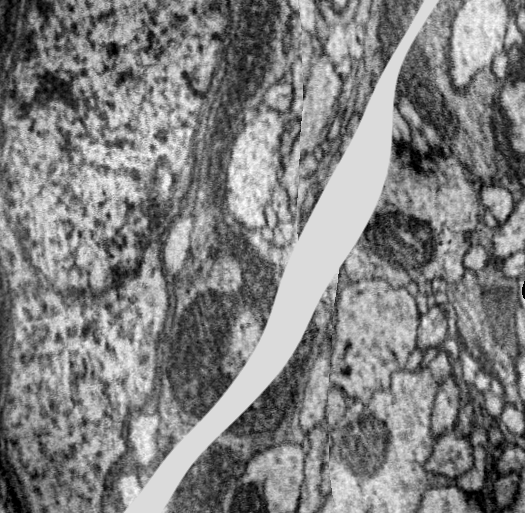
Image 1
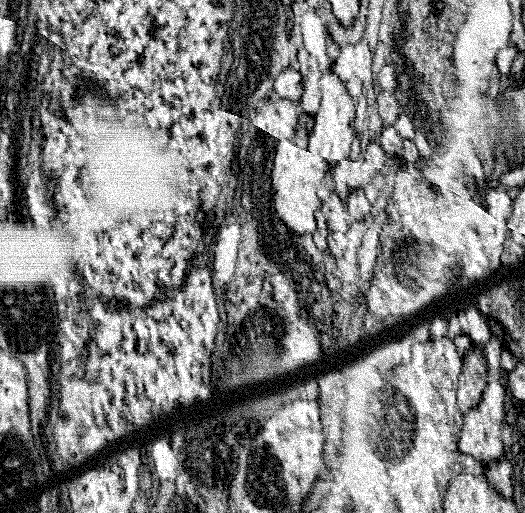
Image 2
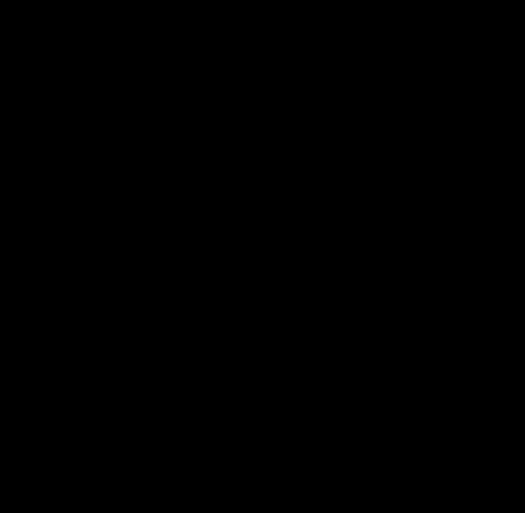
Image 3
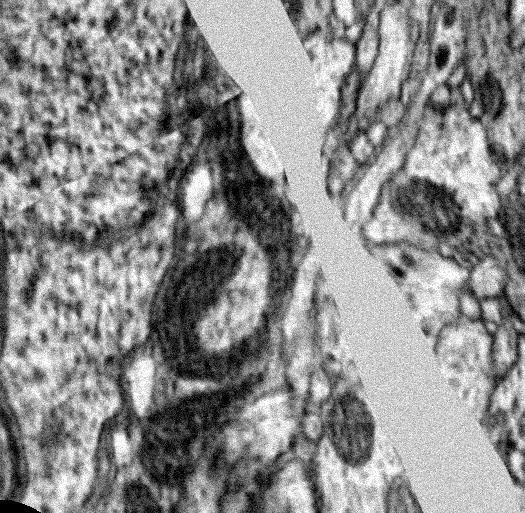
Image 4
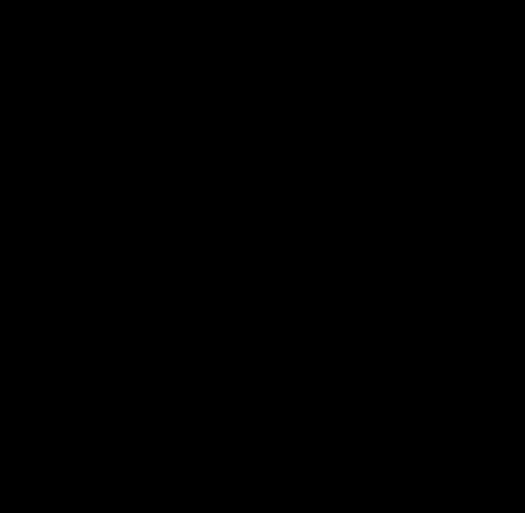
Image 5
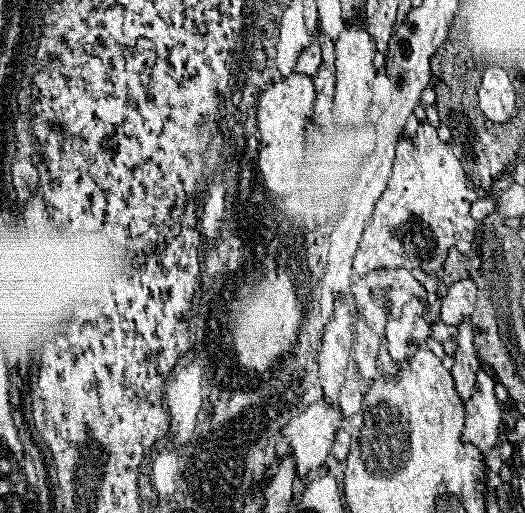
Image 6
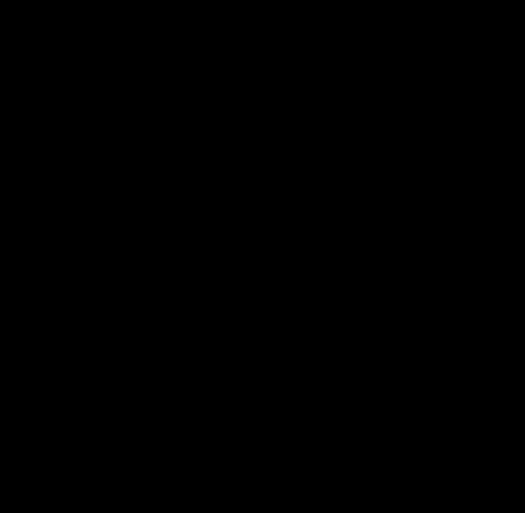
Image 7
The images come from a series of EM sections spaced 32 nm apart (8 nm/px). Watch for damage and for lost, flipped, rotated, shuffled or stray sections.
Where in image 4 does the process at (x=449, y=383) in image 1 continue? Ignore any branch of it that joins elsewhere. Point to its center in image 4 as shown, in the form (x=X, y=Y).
(x=506, y=340)

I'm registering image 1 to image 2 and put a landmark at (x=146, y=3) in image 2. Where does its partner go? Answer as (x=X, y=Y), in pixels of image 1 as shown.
(x=141, y=17)

